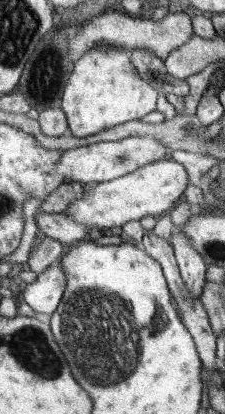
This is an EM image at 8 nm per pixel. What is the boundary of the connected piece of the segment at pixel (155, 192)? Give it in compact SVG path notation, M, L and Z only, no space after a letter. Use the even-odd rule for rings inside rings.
M171 157L147 163L131 173L111 181L99 182L89 191L84 191L79 199L73 199L64 211L75 223L83 223L95 229L122 227L129 221L140 220L145 215L161 215L173 207L173 203L183 195L187 187L185 166Z

